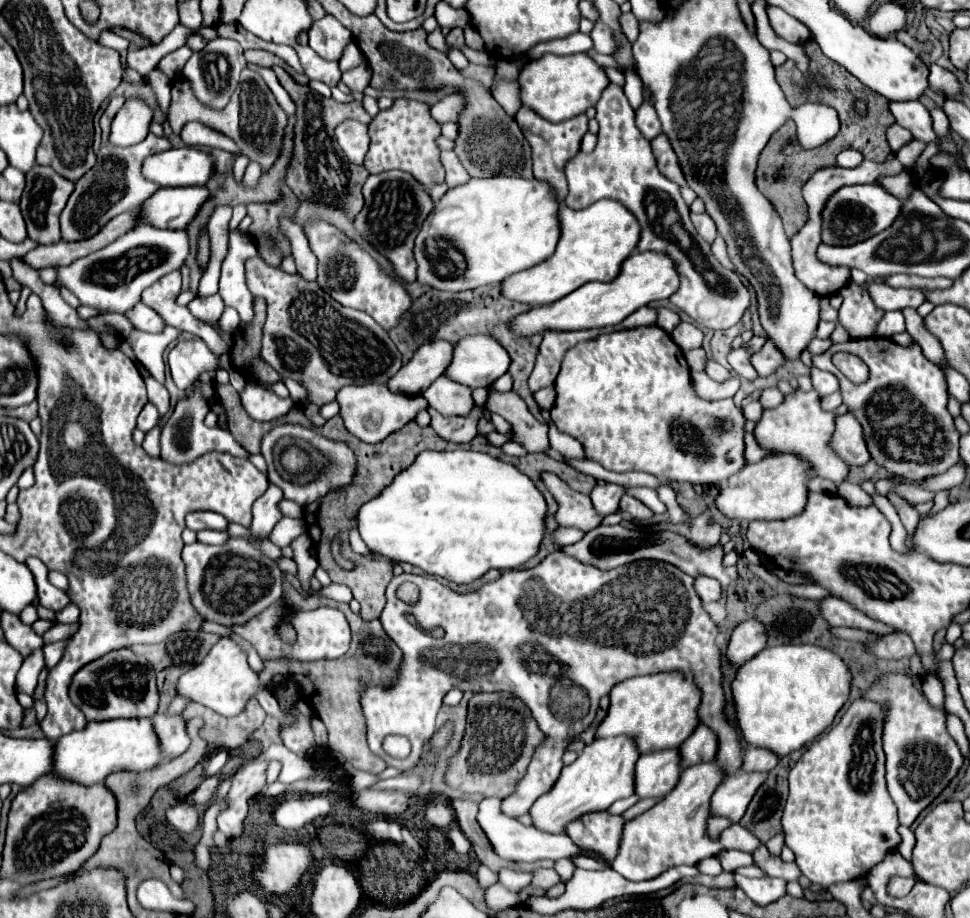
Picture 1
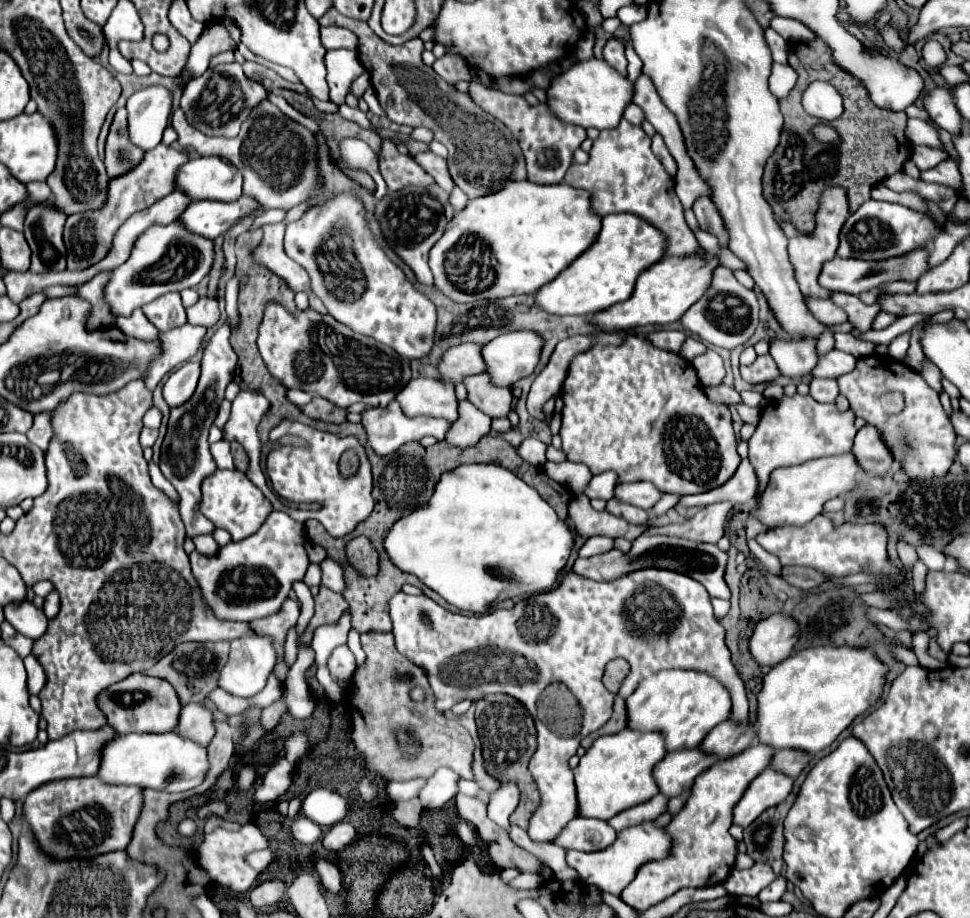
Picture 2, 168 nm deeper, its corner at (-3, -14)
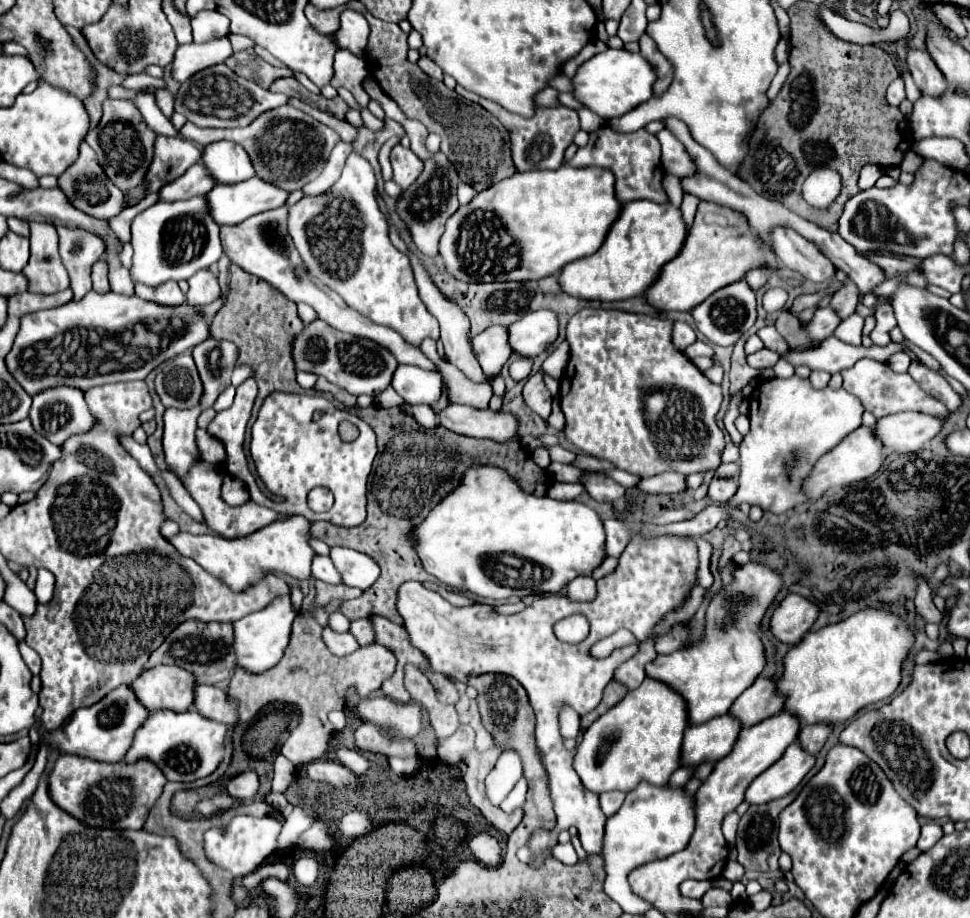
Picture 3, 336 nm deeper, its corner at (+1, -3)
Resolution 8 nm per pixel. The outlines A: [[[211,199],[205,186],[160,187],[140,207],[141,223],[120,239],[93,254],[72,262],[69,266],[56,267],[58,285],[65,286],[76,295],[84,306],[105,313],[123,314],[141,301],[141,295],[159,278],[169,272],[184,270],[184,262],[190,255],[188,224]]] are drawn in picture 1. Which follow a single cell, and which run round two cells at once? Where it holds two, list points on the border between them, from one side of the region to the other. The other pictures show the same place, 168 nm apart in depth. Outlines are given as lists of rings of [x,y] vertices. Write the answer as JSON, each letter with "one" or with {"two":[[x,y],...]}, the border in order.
{"A":{"two":[[141,223],[147,222],[159,227],[184,230]]}}

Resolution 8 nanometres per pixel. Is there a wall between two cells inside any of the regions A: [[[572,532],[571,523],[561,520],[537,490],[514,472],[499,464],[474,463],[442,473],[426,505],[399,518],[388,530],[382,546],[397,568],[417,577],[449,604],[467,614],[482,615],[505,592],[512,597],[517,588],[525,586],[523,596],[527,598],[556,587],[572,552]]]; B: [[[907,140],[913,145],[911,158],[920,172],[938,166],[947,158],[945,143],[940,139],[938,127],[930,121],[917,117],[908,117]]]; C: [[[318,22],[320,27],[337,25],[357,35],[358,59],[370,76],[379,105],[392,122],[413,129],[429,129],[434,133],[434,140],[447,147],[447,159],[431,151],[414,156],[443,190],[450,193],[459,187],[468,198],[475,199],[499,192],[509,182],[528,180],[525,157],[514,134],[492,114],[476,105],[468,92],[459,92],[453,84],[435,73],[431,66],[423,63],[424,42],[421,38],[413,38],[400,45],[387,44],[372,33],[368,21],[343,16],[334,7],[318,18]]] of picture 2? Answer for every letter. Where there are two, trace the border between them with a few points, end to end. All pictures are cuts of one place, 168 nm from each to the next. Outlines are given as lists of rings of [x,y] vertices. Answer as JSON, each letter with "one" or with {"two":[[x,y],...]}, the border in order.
{"A":"one","B":{"two":[[913,146],[915,144],[924,144],[929,147],[942,149],[946,153]]},"C":{"two":[[446,159],[450,178],[456,186]]}}

